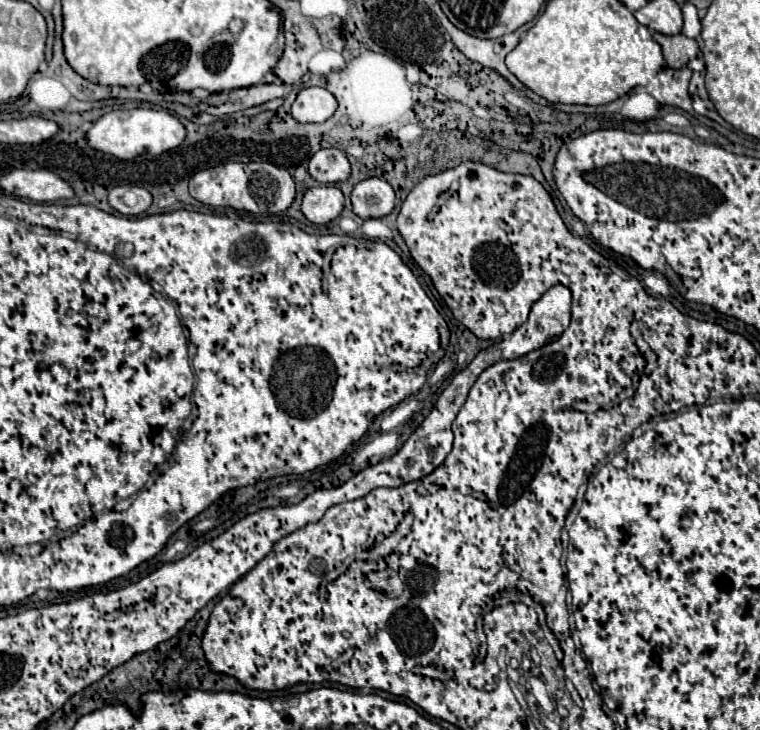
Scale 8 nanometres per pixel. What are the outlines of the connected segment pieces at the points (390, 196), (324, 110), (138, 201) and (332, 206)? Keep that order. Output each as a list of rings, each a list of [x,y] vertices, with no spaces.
[[[370,177],[360,181],[352,193],[352,209],[358,217],[362,219],[372,219],[372,217],[384,217],[394,209],[394,189],[388,181]]]
[[[304,87],[292,103],[292,117],[300,123],[322,123],[334,115],[336,107],[338,101],[328,89]]]
[[[118,185],[110,191],[108,203],[122,215],[140,215],[150,207],[152,195],[136,185]]]
[[[320,185],[312,187],[304,193],[302,199],[302,213],[308,221],[316,225],[324,225],[334,221],[344,207],[344,195],[334,185]]]

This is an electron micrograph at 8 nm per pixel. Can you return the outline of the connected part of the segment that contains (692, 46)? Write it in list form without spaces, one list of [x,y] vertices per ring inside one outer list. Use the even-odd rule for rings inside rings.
[[[654,33],[654,41],[660,43],[666,65],[670,69],[682,69],[690,59],[698,55],[698,43],[694,39],[688,39],[686,35],[662,35]]]

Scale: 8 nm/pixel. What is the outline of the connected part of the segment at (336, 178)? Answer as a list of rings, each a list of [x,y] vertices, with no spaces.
[[[320,149],[312,155],[308,173],[318,183],[340,183],[350,177],[350,163],[340,149]]]

